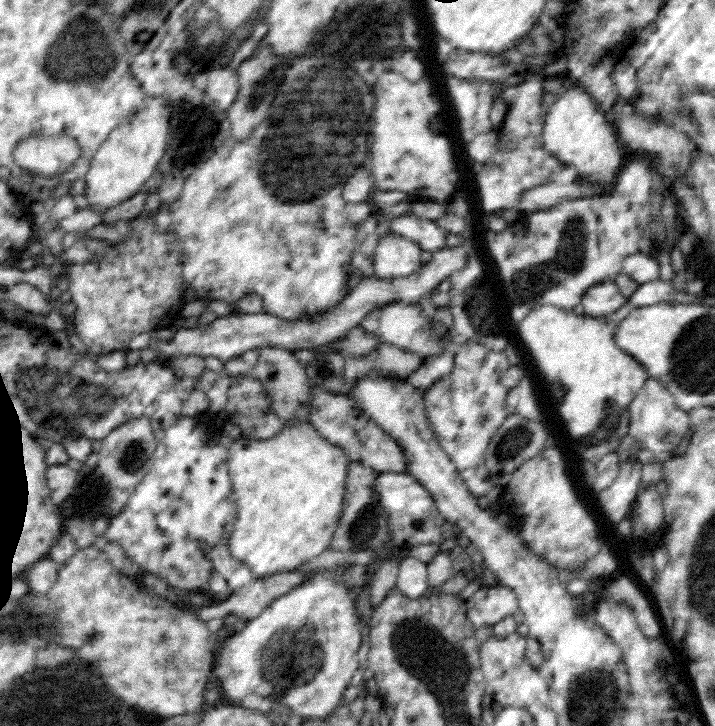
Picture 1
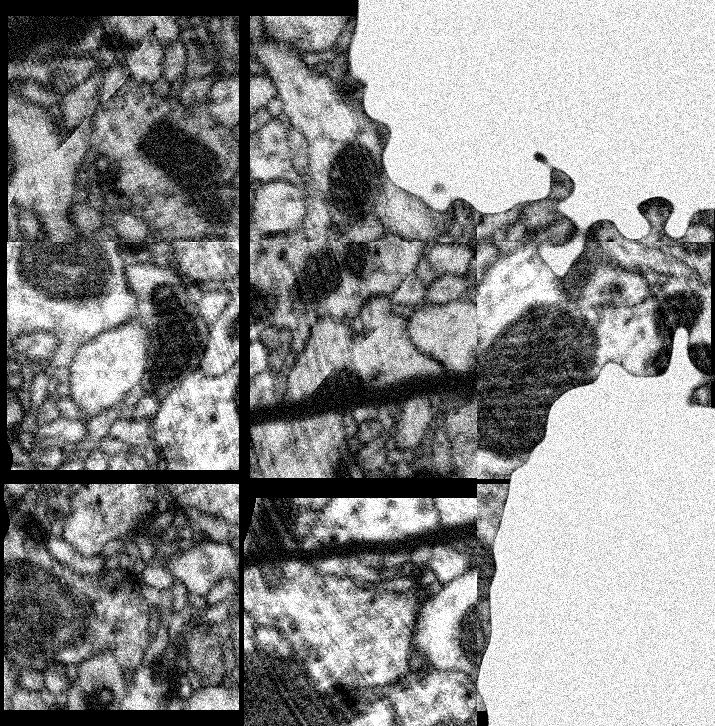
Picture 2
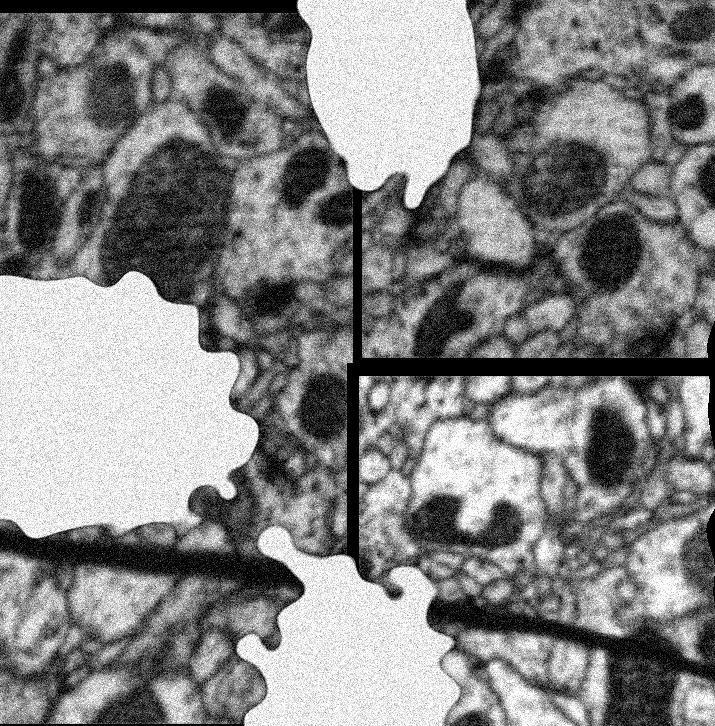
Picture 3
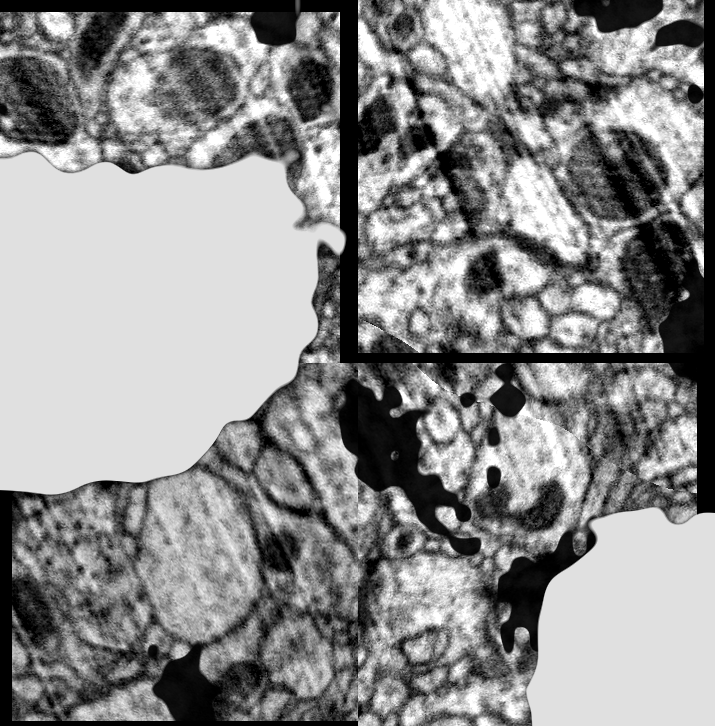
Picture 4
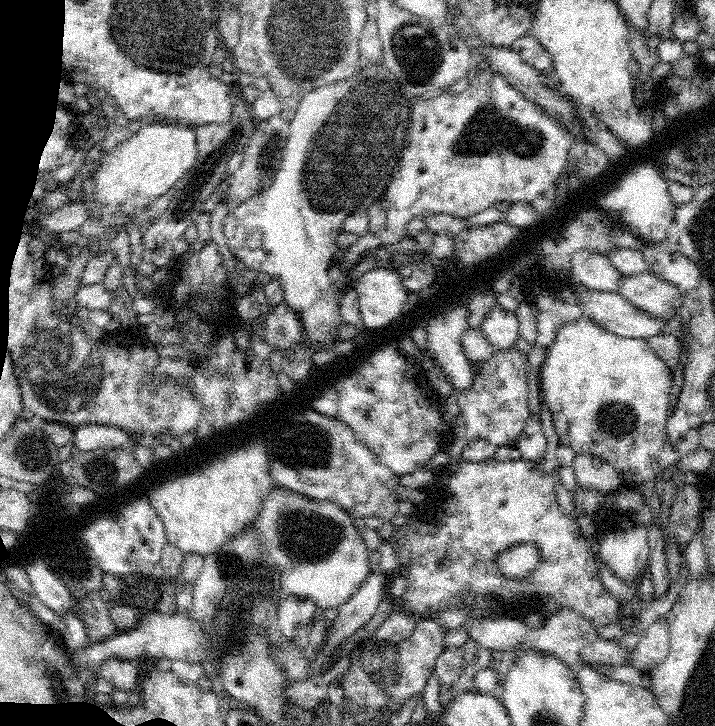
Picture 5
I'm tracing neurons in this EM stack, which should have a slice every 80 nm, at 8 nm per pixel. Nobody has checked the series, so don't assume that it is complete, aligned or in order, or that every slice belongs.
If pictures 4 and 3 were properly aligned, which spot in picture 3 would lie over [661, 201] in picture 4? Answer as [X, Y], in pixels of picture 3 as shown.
[608, 193]

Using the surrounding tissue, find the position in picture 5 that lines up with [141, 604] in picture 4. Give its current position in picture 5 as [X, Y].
[156, 520]

